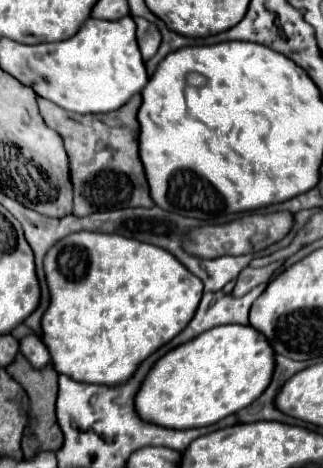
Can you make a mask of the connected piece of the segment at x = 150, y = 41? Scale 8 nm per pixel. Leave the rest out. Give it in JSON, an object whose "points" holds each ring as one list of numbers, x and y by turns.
{"points":[[134,18,138,30,136,30,136,36,138,36,138,46,140,46,140,52,142,52,142,58,144,60,150,60,156,52,158,52,158,46,162,42,162,36,158,32,158,28,148,22,146,18]]}

